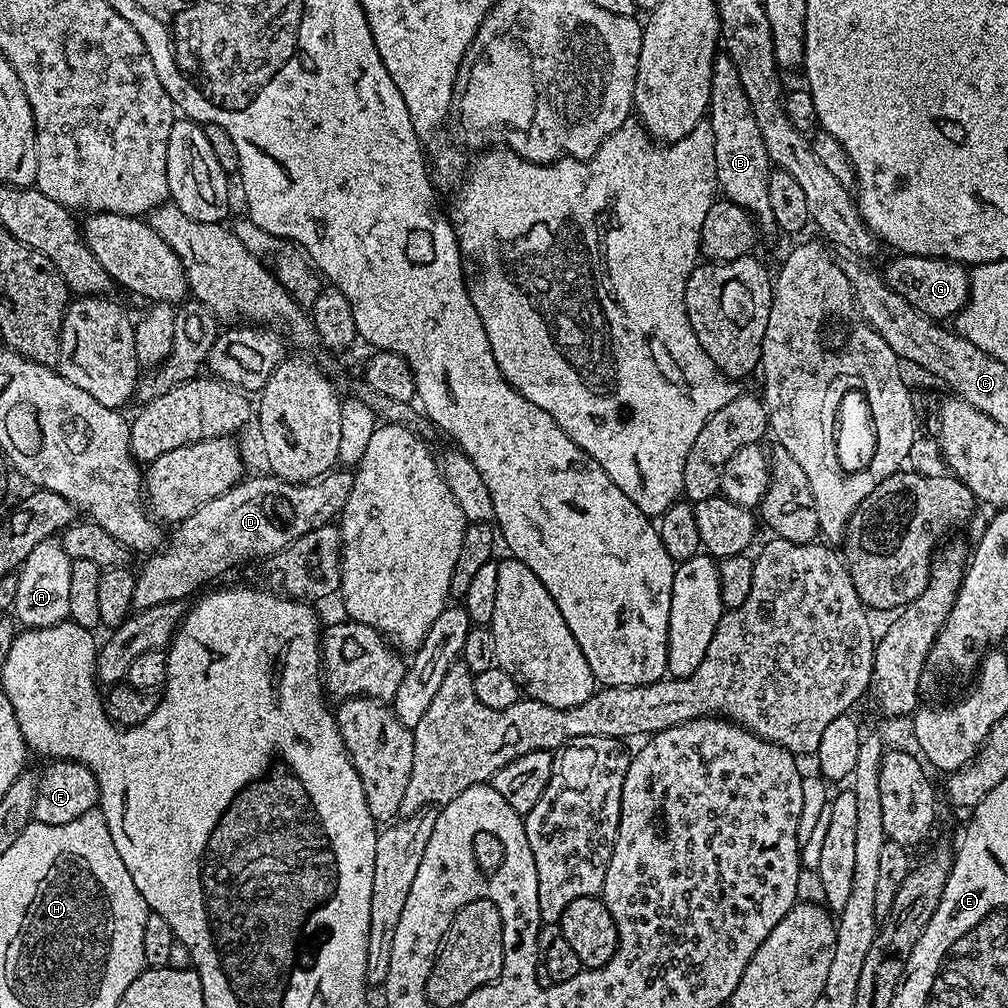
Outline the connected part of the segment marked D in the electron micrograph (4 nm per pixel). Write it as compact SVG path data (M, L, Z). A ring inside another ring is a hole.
M348 470L327 472L319 480L311 480L308 484L291 484L271 474L263 475L249 475L230 490L226 490L226 494L218 494L218 498L210 498L210 502L202 502L202 506L198 506L194 514L190 514L171 529L172 537L169 540L167 537L163 547L151 553L145 559L148 561L136 572L133 609L158 606L171 600L187 601L186 598L191 592L199 593L199 588L207 580L230 571L235 564L240 564L243 560L263 561L271 558L286 546L290 546L290 542L298 542L302 534L310 534L310 530L318 530L318 526L333 523L346 506L346 498L350 498L352 489L352 472Z

